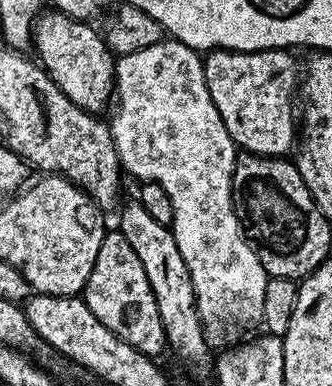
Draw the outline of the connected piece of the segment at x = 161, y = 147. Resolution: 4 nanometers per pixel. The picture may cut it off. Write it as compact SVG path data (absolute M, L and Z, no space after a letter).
M165 38L153 46L145 46L145 50L137 50L133 54L125 54L115 61L115 91L113 93L115 117L110 117L109 127L111 137L117 146L119 162L124 173L136 176L136 181L157 182L157 186L165 189L165 194L169 194L169 202L173 202L173 222L169 225L173 238L177 238L177 250L181 250L181 258L185 258L185 266L189 266L189 278L193 278L193 294L195 295L195 309L199 315L199 321L203 327L203 337L207 340L207 345L212 350L222 350L232 348L236 344L241 344L256 331L255 327L263 324L263 311L265 303L265 288L268 282L268 275L259 261L254 247L247 238L247 233L239 225L239 219L233 206L233 170L237 159L237 145L231 141L229 130L225 130L225 122L221 122L221 114L217 114L217 106L213 106L213 98L209 94L209 86L205 82L203 73L203 60L200 53L194 48L185 46L180 40Z

